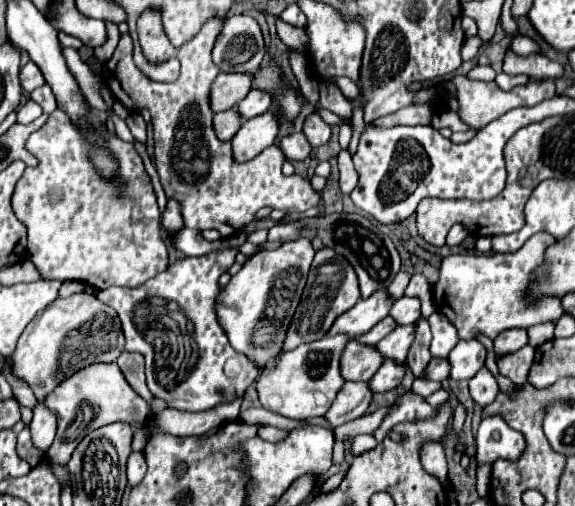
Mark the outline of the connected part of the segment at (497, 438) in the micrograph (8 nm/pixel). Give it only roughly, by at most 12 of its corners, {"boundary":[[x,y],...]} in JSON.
{"boundary":[[499,414],[477,428],[477,462],[517,460],[523,440]]}

